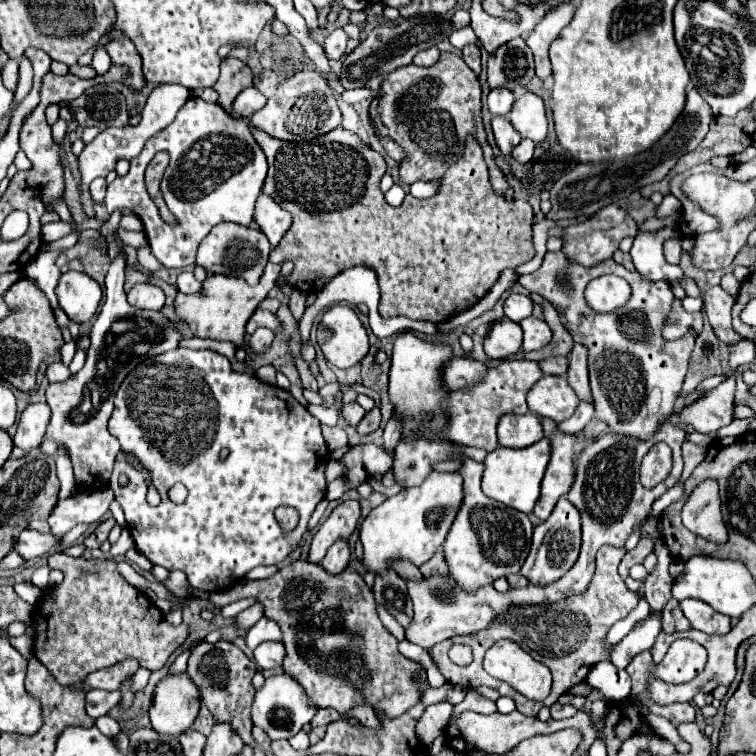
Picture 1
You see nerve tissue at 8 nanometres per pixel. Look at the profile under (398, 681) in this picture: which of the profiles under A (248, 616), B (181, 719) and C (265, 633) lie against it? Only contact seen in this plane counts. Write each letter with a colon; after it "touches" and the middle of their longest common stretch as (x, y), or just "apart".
A: touches (263, 607)
B: apart
C: touches (277, 625)

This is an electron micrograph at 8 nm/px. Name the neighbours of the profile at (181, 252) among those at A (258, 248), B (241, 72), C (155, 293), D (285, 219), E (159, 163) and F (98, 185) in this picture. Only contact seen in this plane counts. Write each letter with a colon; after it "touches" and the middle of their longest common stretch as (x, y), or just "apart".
A: touches (211, 230)
B: touches (227, 113)
C: apart
D: touches (255, 204)
E: touches (159, 189)
F: touches (105, 193)

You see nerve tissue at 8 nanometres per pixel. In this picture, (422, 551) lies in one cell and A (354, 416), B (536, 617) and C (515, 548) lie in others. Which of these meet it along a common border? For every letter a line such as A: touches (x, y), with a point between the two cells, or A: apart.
A: apart
B: apart
C: touches (459, 508)

